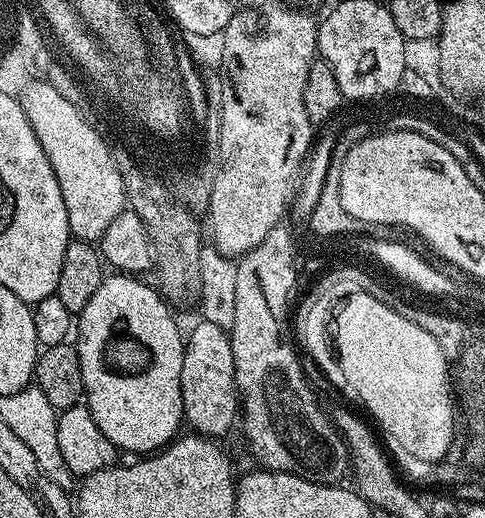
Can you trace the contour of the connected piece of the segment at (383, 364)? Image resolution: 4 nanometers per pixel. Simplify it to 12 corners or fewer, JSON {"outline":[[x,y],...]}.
{"outline":[[370,294],[341,360],[421,456],[444,461],[455,396],[439,342]]}

